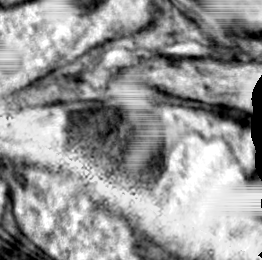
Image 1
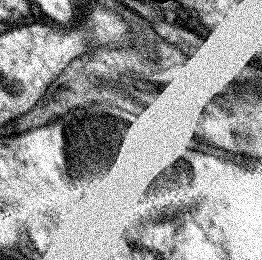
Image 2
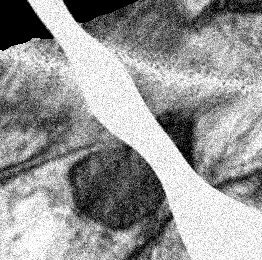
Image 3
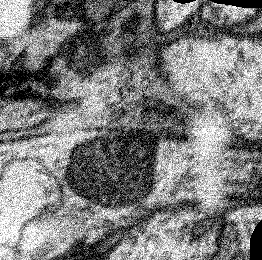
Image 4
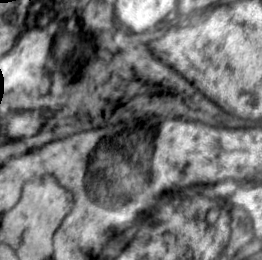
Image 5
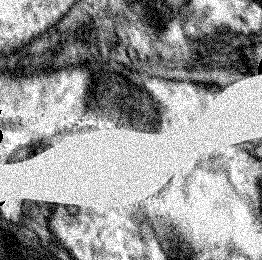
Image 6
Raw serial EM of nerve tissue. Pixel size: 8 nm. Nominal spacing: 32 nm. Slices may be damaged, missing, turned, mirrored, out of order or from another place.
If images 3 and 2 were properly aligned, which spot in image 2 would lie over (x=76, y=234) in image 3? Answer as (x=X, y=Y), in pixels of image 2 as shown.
(x=214, y=223)

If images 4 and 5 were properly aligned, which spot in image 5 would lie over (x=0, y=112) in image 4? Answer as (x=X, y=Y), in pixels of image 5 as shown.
(x=3, y=124)

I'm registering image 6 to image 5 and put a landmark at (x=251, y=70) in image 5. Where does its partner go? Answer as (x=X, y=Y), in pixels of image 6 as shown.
(x=3, y=7)

